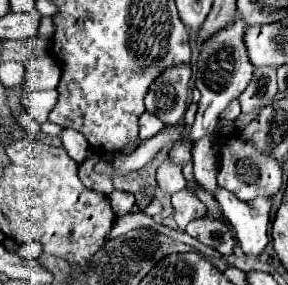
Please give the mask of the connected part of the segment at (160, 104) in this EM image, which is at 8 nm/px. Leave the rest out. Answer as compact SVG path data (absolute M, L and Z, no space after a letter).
M174 65L160 73L160 77L150 85L144 105L146 111L158 115L166 125L176 123L182 119L186 111L186 97L188 97L188 79L190 79L190 65Z

